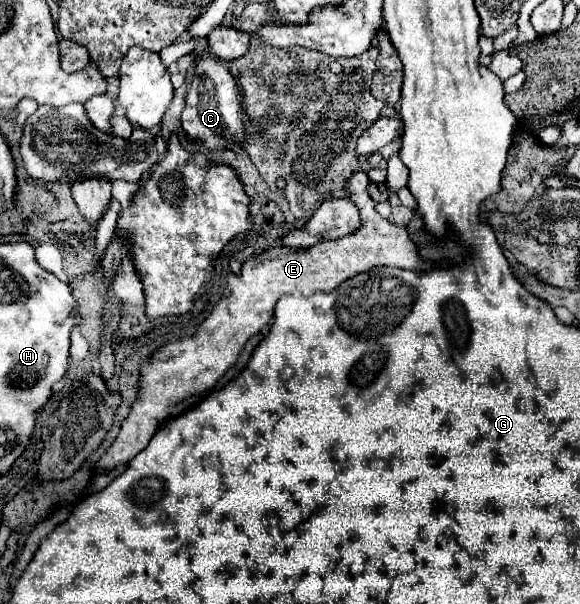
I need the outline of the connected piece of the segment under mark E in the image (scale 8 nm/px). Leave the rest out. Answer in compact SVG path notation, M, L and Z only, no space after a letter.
M356 171L344 185L346 199L352 201L360 211L360 229L356 229L356 233L344 235L334 241L326 239L308 249L272 247L258 255L252 255L242 263L242 271L238 275L230 273L226 277L228 287L224 289L222 299L218 301L214 311L200 323L198 331L192 337L164 343L150 355L148 361L140 365L136 401L132 403L116 441L96 461L96 475L106 475L120 463L128 463L148 445L152 435L158 431L158 425L198 405L206 397L206 393L214 389L228 367L236 363L244 343L270 323L274 305L282 295L312 295L316 291L329 293L342 281L376 265L394 265L412 271L430 269L430 265L418 259L416 245L406 235L406 229L388 223L376 213L376 201L370 197L368 187L370 179L364 171Z

